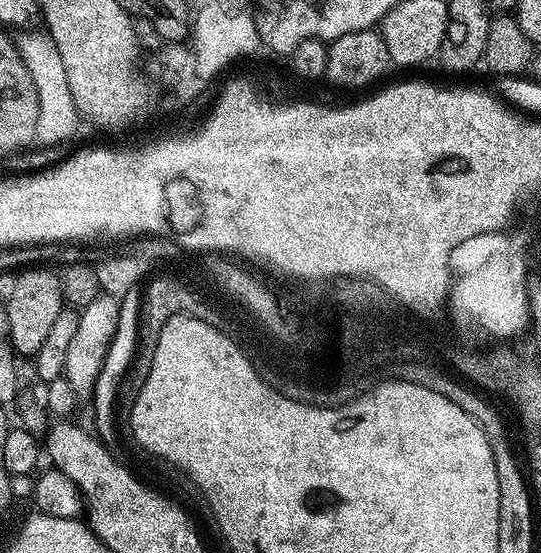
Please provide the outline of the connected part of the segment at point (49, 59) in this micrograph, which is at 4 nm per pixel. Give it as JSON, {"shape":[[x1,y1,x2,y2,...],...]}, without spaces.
{"shape":[[42,29,22,31,20,38,16,39,17,50,20,52,21,59,27,65,27,70,31,73,31,78,35,82,36,94,39,96,39,124,36,125,36,139,45,144,59,144,71,139,79,124,81,117,74,104,74,98,71,96,70,85,67,83,67,74,64,71,63,60,59,54,57,45,54,44,53,38]]}

